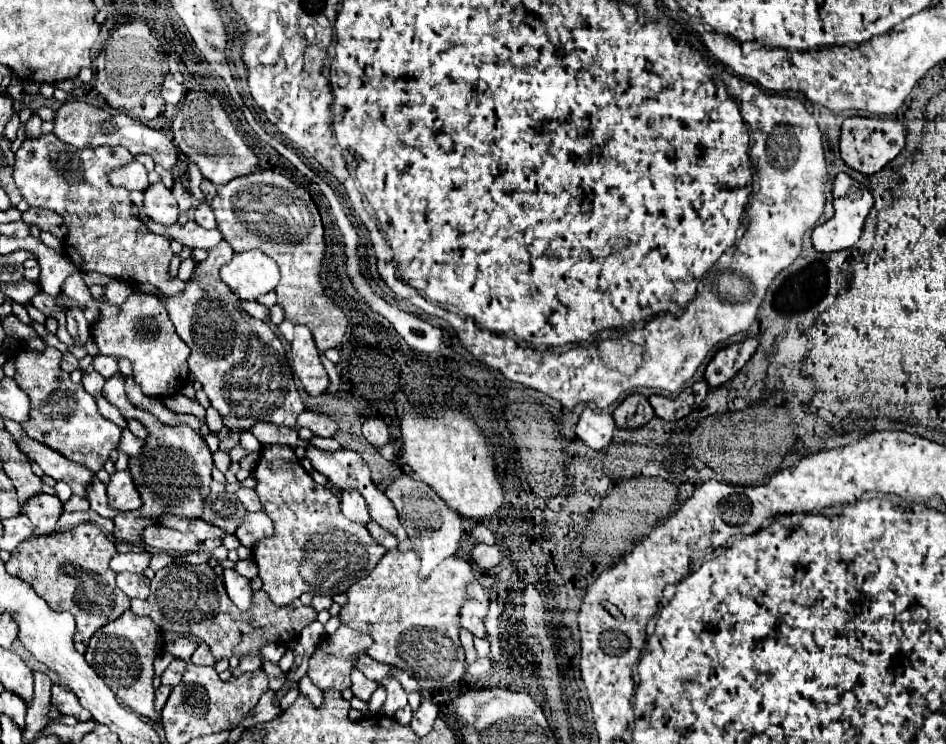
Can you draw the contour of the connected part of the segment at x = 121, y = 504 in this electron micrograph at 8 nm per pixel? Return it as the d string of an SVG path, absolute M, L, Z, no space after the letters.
M128 470L114 472L110 476L108 504L110 508L120 512L130 512L140 508L140 496L136 494L136 488L132 486L132 476L128 476Z

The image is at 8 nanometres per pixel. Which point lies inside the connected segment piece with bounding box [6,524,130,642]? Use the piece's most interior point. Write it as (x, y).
(70, 570)

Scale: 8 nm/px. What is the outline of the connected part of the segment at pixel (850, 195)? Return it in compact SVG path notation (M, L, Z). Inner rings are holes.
M840 172L834 178L832 194L834 194L834 210L836 210L832 220L816 226L814 232L812 232L812 246L820 254L830 254L830 252L852 248L862 234L862 226L864 226L864 220L866 220L870 208L874 206L874 198L870 194L870 190L864 188L862 184L858 184L854 178L850 178L844 172Z

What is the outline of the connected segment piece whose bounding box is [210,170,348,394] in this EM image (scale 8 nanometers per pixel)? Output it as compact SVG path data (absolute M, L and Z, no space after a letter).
M256 170L252 174L232 178L228 184L216 186L216 196L210 208L218 220L218 230L224 234L224 240L232 246L234 252L258 248L278 262L282 278L274 292L278 304L284 308L284 318L292 324L304 324L310 328L329 376L331 385L326 392L336 394L341 380L335 364L324 358L324 350L340 346L348 328L348 320L344 312L334 304L334 300L324 294L324 288L320 284L324 230L318 208L312 202L310 194L280 172Z

